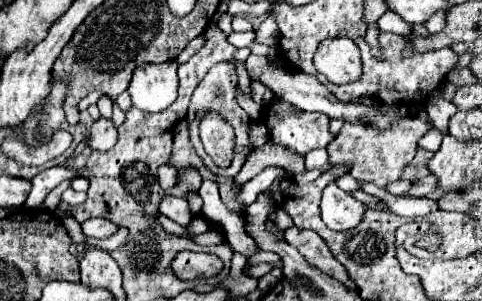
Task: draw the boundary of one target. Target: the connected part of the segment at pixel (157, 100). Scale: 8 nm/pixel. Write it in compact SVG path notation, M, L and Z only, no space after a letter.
M166 61L160 65L142 65L136 69L128 93L132 105L146 113L164 111L178 97L178 75L176 61Z

